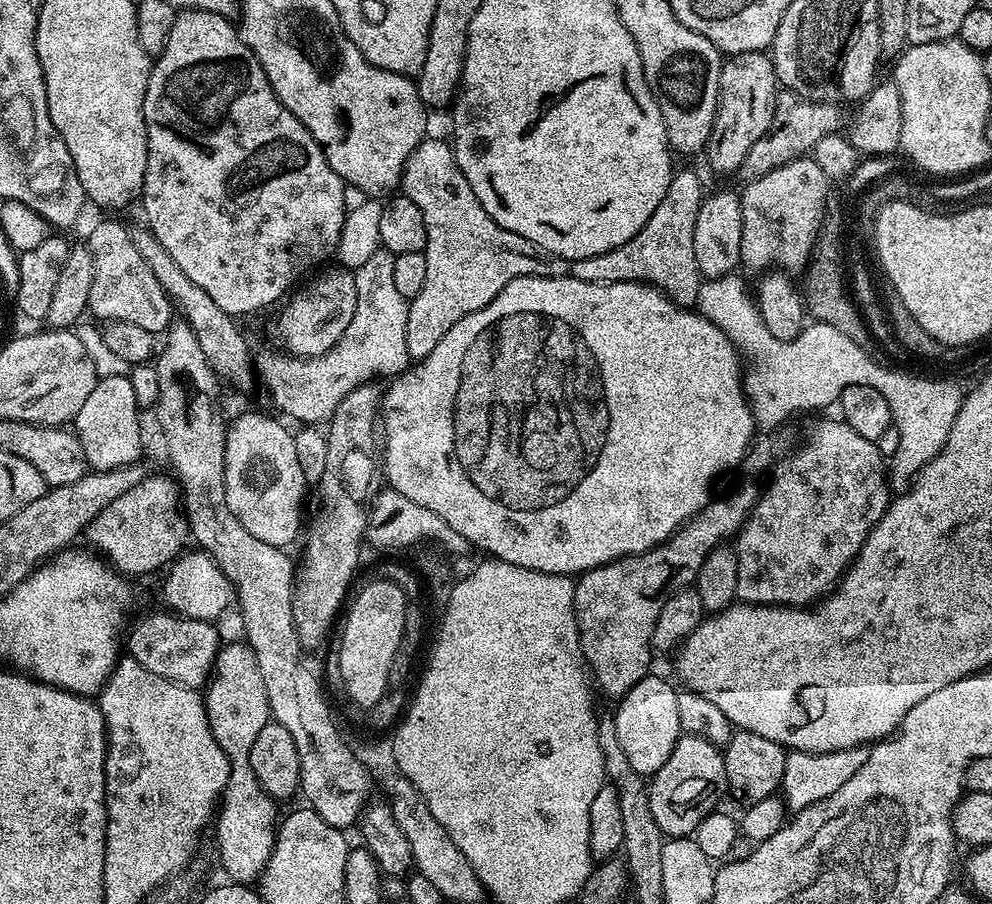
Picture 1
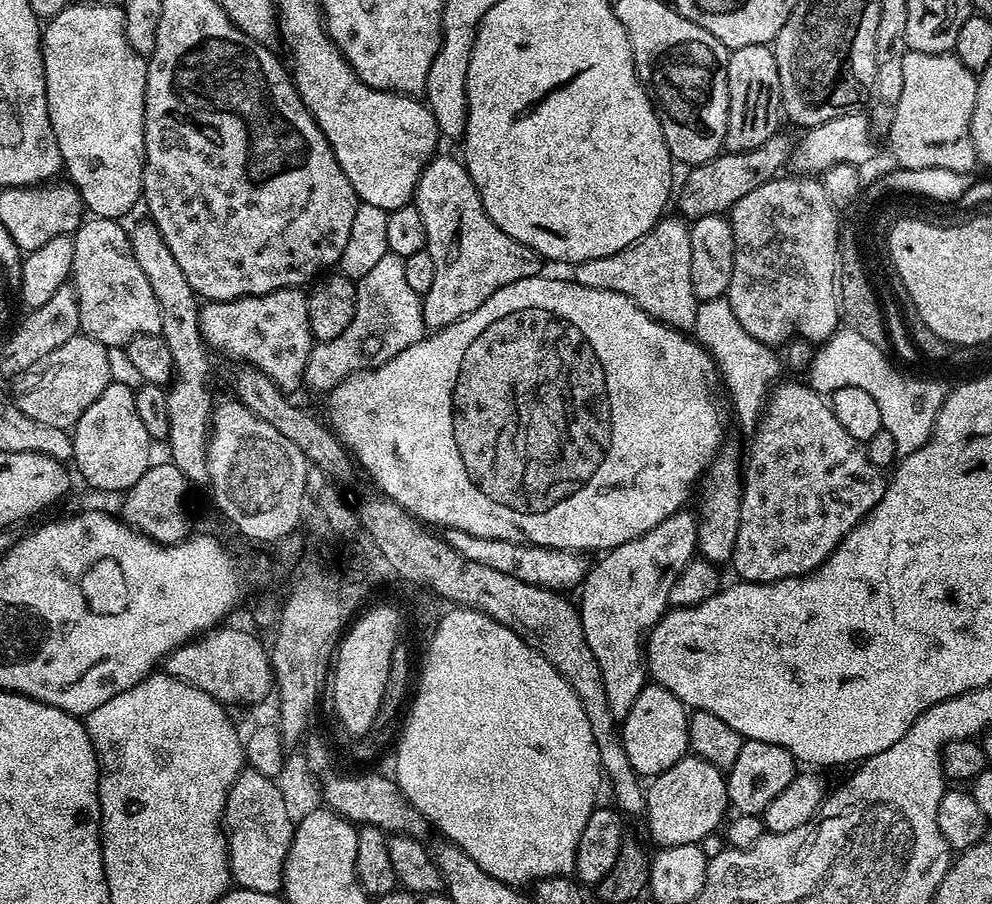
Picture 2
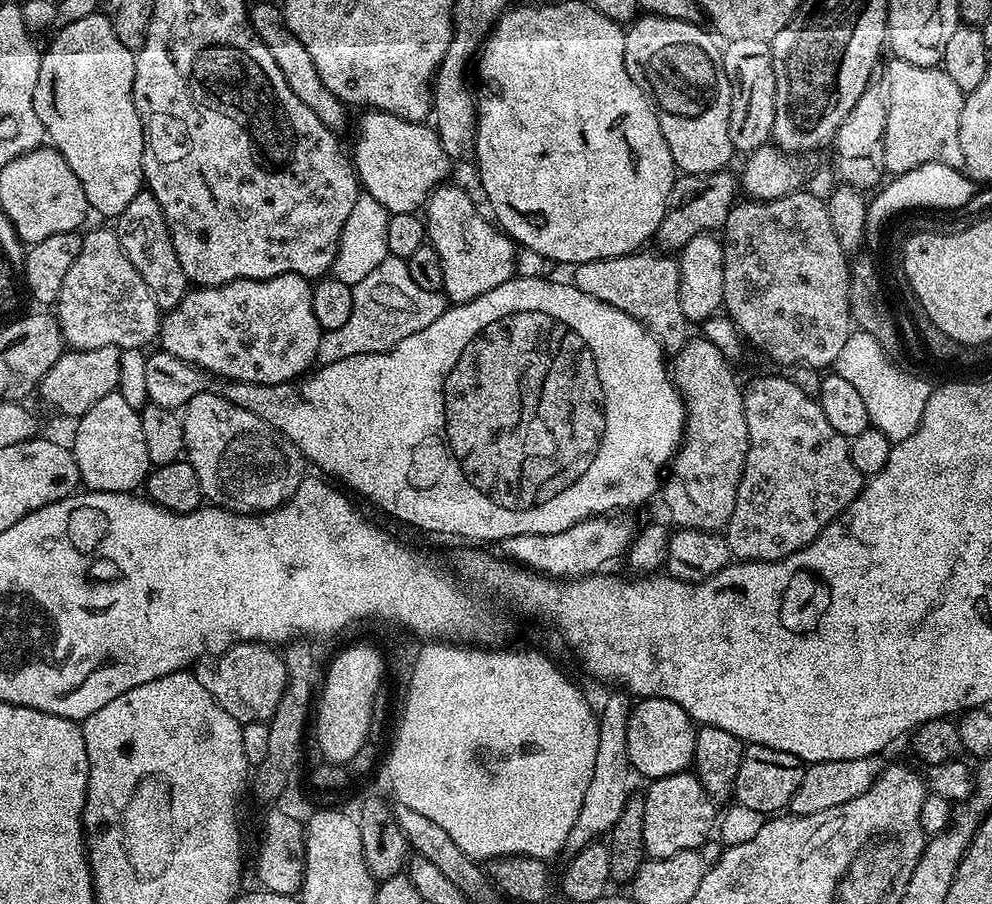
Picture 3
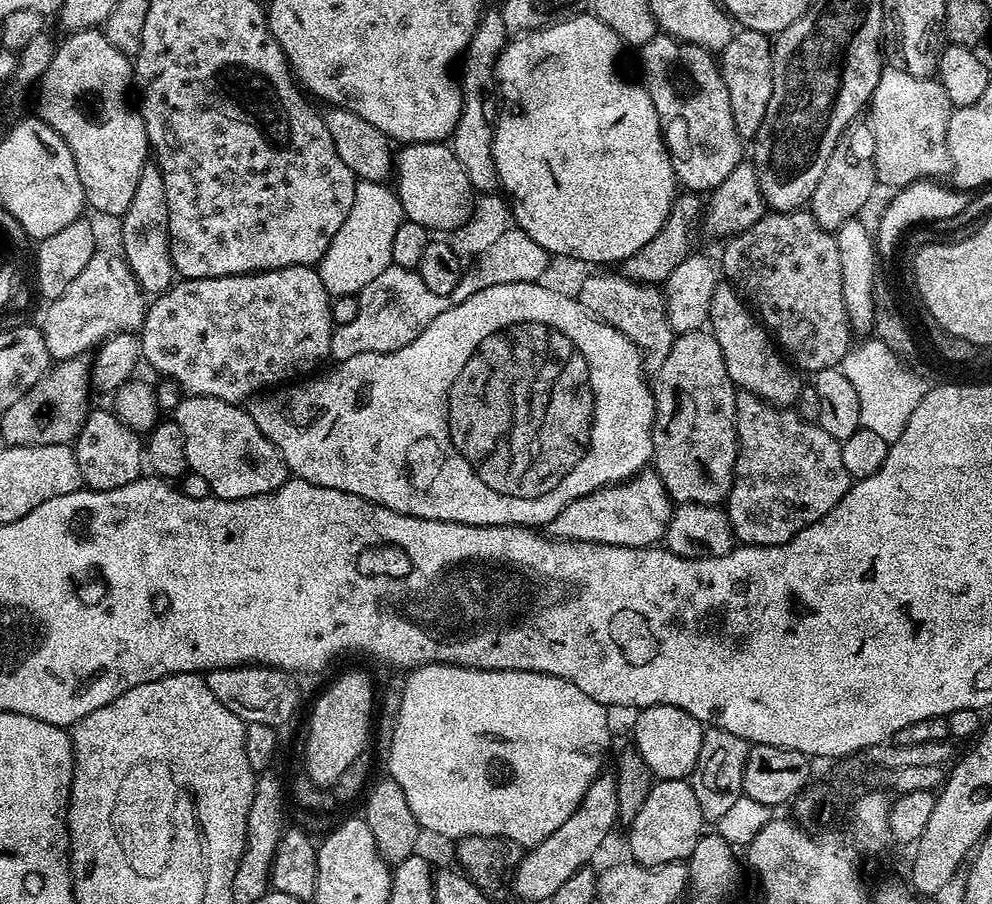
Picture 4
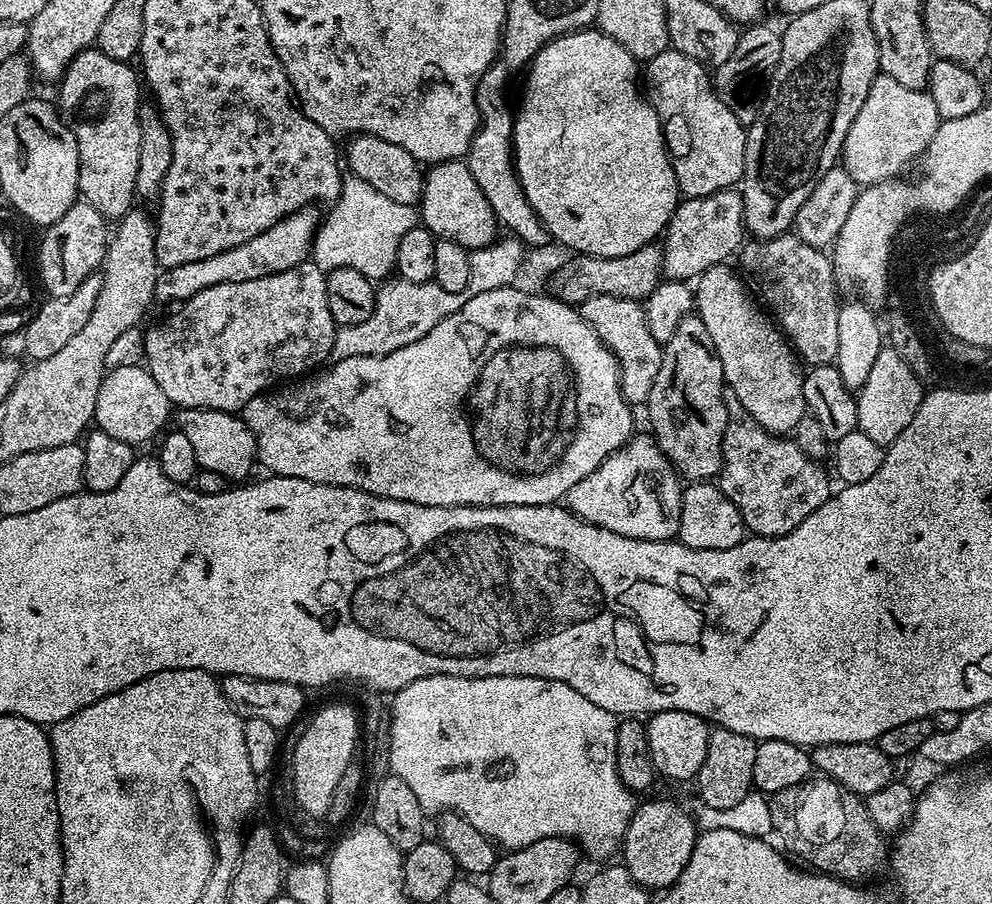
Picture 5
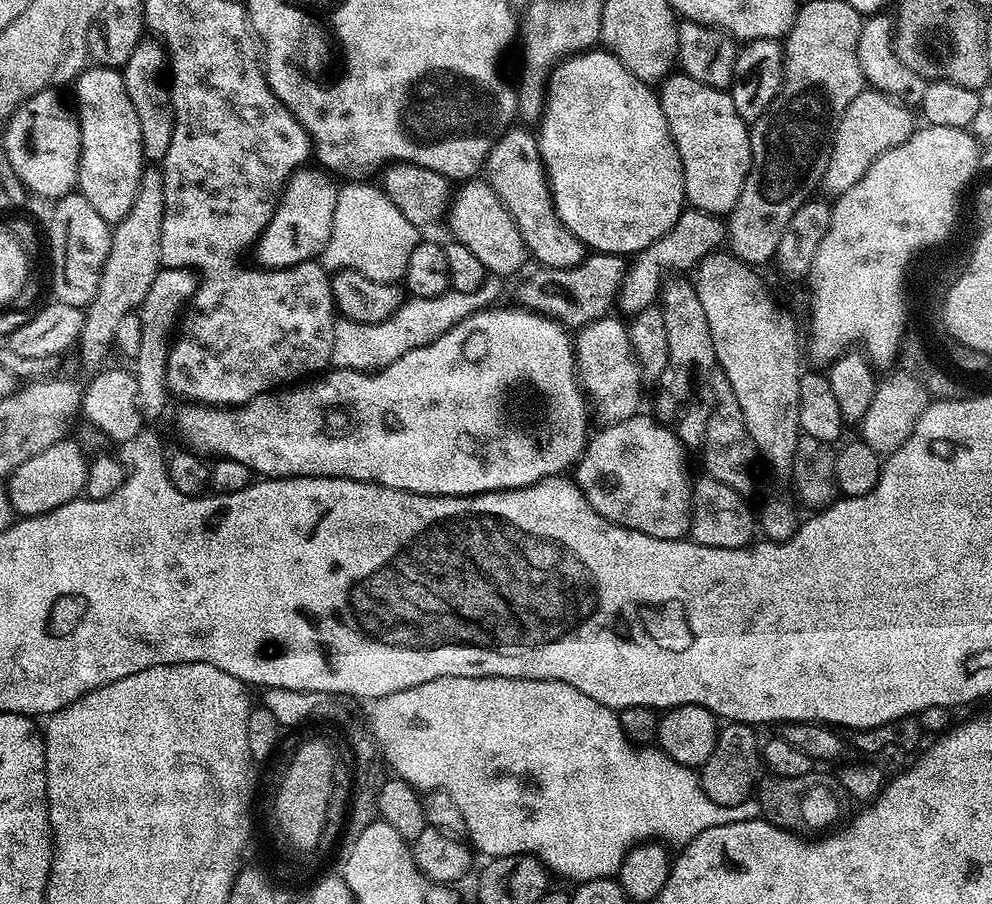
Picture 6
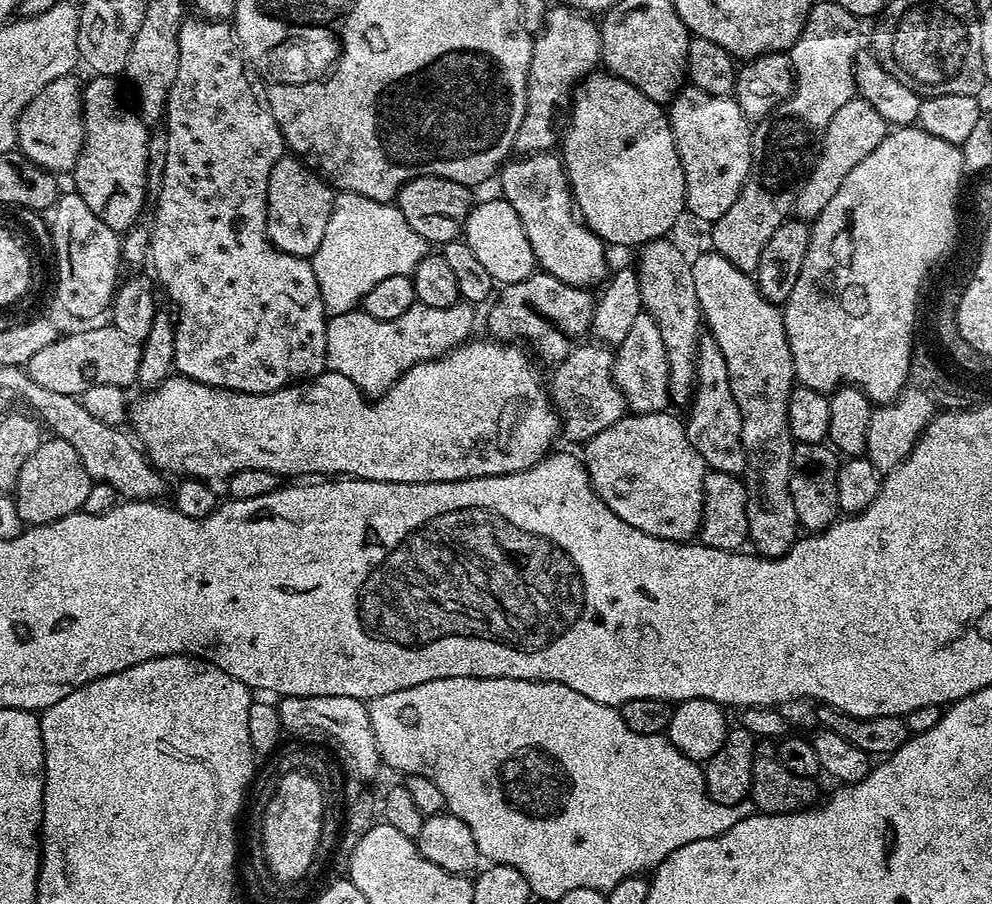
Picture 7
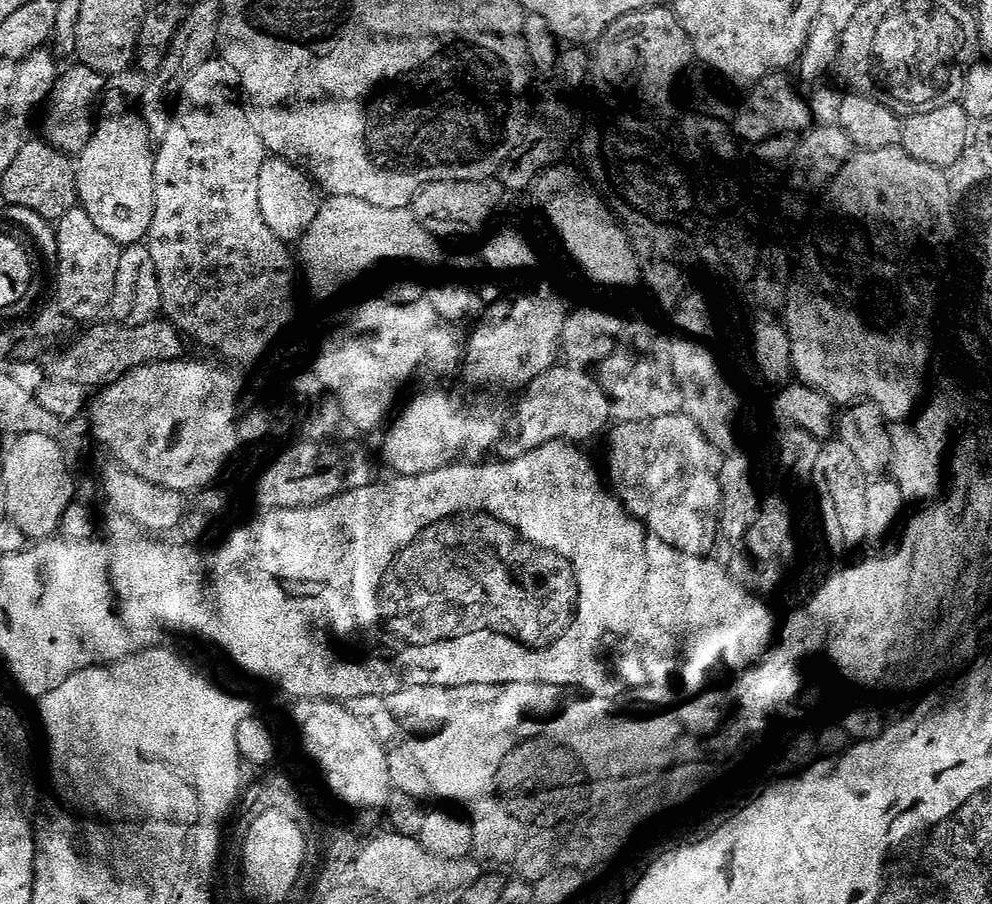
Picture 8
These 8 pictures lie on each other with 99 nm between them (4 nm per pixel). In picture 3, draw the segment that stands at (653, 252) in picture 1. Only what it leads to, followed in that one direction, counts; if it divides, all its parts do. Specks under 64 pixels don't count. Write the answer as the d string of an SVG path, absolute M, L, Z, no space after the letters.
M637 250L628 256L591 260L585 264L575 265L573 272L576 273L570 276L570 280L578 290L606 302L612 308L630 314L630 318L634 318L649 334L656 337L665 353L675 354L683 350L690 339L690 333L688 333L690 322L686 314L682 314L682 302L680 301L680 266L671 255L661 254L659 251L656 251L657 253L648 251Z

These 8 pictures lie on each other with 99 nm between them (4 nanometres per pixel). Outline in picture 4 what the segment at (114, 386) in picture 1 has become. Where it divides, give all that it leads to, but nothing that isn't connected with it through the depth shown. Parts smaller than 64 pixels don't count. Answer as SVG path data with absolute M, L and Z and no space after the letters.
M104 408L89 411L84 420L82 430L74 441L78 470L82 470L85 485L91 491L105 492L118 490L118 486L126 486L140 479L146 464L146 452L142 447L141 437L133 428L126 425L116 416L115 411Z

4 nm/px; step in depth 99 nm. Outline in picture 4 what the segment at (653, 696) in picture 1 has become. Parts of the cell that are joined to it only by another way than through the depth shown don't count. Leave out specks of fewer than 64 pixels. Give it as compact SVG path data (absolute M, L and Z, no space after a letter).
M655 704L649 708L641 708L635 713L636 725L632 728L634 746L638 754L650 766L653 777L656 780L688 780L694 770L694 762L698 762L698 749L702 747L705 725L694 719L686 710L669 704Z

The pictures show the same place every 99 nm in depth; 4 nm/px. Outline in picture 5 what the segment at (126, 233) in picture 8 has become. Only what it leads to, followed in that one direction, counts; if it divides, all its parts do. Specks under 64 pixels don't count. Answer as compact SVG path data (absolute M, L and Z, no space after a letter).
M93 46L79 52L58 81L59 107L65 113L89 112L96 116L74 128L80 159L80 196L94 206L98 214L112 222L119 221L121 216L127 214L137 199L142 80L132 66L131 63L102 54L99 48Z

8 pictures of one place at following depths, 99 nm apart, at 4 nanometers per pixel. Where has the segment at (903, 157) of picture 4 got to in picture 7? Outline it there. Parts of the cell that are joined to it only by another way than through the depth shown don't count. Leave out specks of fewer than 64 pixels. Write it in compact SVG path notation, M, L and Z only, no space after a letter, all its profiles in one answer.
M853 98L843 104L838 114L830 118L830 126L826 126L824 141L820 144L814 166L804 177L796 196L795 211L804 218L822 214L822 210L826 210L826 202L830 202L830 198L838 194L838 186L846 182L850 170L854 170L854 166L858 166L858 162L862 162L862 158L866 158L866 154L870 154L870 150L874 150L889 131L890 126L882 118L882 114L878 114L878 110L874 110L865 100Z

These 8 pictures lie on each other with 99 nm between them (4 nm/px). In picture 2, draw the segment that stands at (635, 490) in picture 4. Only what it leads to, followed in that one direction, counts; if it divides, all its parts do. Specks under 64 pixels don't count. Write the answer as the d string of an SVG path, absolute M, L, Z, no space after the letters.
M457 528L447 529L442 537L453 550L458 554L462 554L462 558L470 558L470 562L478 562L482 566L491 566L493 570L498 570L502 574L510 574L522 582L538 584L541 588L551 588L553 590L568 590L564 588L579 589L584 582L584 575L586 575L590 567L589 561L584 561L585 557L578 552L567 552L557 548L542 548L533 544L515 544L514 542L495 540L494 538L478 538L474 534L466 534Z

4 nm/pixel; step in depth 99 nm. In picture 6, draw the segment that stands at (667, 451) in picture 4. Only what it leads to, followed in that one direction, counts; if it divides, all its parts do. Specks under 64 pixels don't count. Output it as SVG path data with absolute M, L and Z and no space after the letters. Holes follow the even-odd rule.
M688 278L665 279L658 295L662 322L666 322L668 361L658 381L655 419L673 432L685 449L703 445L708 415L712 413L710 377L716 364L710 326L706 326L706 310L698 302L696 285ZM676 279L676 280L672 280Z

